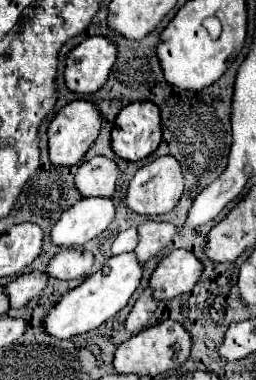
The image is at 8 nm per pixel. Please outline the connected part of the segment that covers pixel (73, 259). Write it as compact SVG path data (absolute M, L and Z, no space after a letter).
M62 249L48 263L46 275L54 279L78 279L86 277L92 267L92 253L86 249Z

